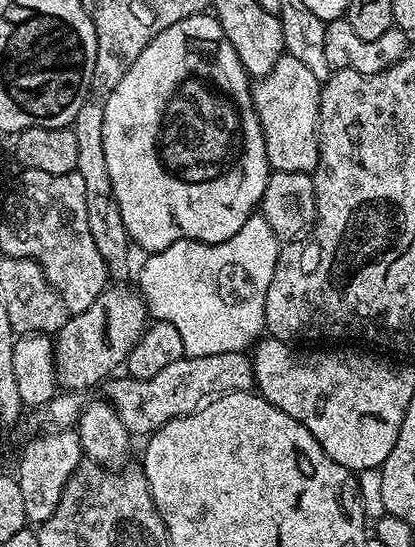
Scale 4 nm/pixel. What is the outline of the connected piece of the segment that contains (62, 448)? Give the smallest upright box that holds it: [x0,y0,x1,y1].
[17,430,85,525]

